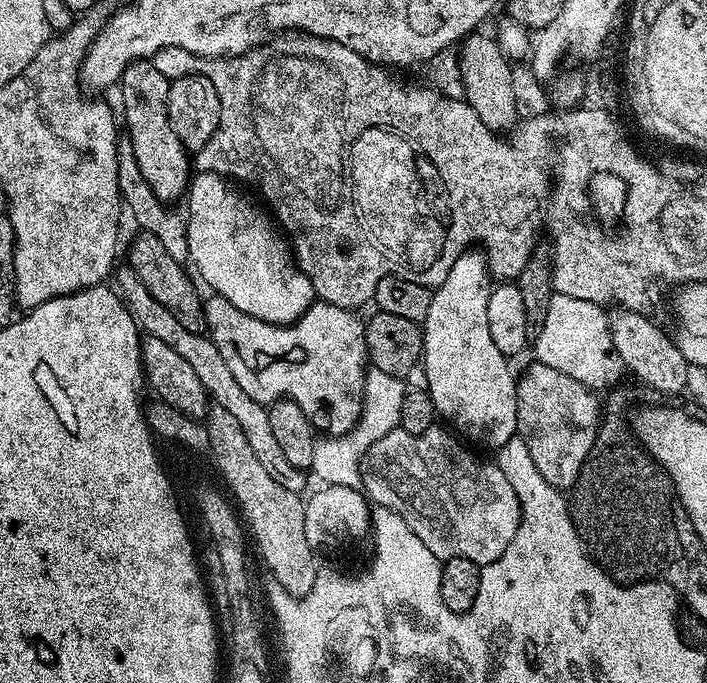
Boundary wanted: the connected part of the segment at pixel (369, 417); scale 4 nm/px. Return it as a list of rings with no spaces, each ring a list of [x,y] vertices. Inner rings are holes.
[[[369,367],[364,374],[364,409],[354,427],[344,436],[332,439],[320,438],[316,441],[316,459],[328,468],[320,472],[325,485],[360,484],[362,461],[365,459],[368,447],[378,438],[386,438],[395,428],[400,427],[400,415],[402,414],[402,402],[406,393],[405,381],[399,376],[385,374],[382,370]]]

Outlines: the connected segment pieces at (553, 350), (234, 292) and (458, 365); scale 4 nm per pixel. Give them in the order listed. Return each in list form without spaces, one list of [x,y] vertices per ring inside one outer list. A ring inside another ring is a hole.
[[[553,295],[550,310],[546,310],[542,321],[544,352],[548,355],[545,357],[564,356],[566,370],[570,378],[575,380],[593,382],[592,380],[614,379],[616,368],[618,369],[618,357],[614,350],[608,318],[609,313],[599,304]]]
[[[196,172],[191,177],[186,193],[191,267],[194,272],[196,267],[195,275],[200,275],[215,295],[226,298],[226,302],[238,310],[262,322],[292,324],[314,302],[310,278],[306,278],[299,264],[290,258],[289,245],[281,229],[274,226],[273,217],[256,212],[255,206],[248,204],[238,189],[228,188],[228,184],[229,181],[216,172]]]
[[[469,250],[457,258],[450,274],[434,289],[430,314],[426,314],[422,322],[422,369],[435,411],[441,417],[444,415],[465,441],[500,450],[513,443],[517,435],[517,377],[514,372],[512,376],[509,357],[504,356],[502,350],[494,346],[494,338],[490,338],[486,306],[493,287],[494,277],[488,271],[488,257],[483,251]]]

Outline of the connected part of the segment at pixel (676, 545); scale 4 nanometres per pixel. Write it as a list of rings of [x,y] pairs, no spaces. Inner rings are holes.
[[[612,396],[606,400],[606,411],[603,413],[600,421],[600,432],[596,436],[594,446],[590,450],[590,454],[586,458],[586,462],[582,466],[582,470],[578,474],[576,484],[570,489],[570,515],[572,524],[576,528],[576,535],[578,539],[584,544],[584,550],[587,555],[591,556],[594,563],[600,567],[611,579],[615,580],[617,585],[620,586],[639,586],[645,580],[654,580],[663,577],[663,572],[675,562],[680,556],[680,536],[676,533],[676,516],[672,513],[672,504],[674,508],[674,489],[672,480],[665,474],[660,463],[650,455],[644,447],[640,445],[632,429],[629,421],[624,420],[624,407],[628,404],[628,400],[624,396]]]

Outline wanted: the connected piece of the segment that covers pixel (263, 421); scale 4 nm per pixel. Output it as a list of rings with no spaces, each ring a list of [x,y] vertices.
[[[117,267],[114,272],[114,281],[116,280],[114,288],[128,307],[128,312],[134,318],[136,327],[144,336],[153,336],[161,342],[166,342],[166,346],[170,346],[181,358],[186,358],[186,362],[193,368],[194,374],[198,374],[198,382],[202,382],[209,401],[217,408],[228,410],[238,422],[238,426],[242,426],[242,434],[246,434],[246,442],[250,442],[255,457],[258,458],[258,462],[262,462],[262,466],[270,474],[270,478],[274,478],[274,482],[286,486],[286,490],[297,494],[303,493],[305,473],[299,468],[290,466],[290,462],[286,462],[286,458],[274,438],[274,430],[270,430],[267,407],[254,402],[254,398],[250,398],[250,394],[246,394],[246,390],[242,390],[242,386],[238,386],[238,381],[235,380],[230,366],[226,366],[222,354],[218,354],[218,346],[214,346],[214,342],[207,335],[186,330],[186,326],[182,326],[182,322],[178,322],[178,318],[174,318],[174,314],[170,314],[170,310],[166,310],[166,306],[162,306],[162,302],[157,302],[154,294],[150,294],[150,290],[146,290],[146,286],[142,286],[142,278],[138,278],[138,274],[134,274],[132,268],[120,267]]]

